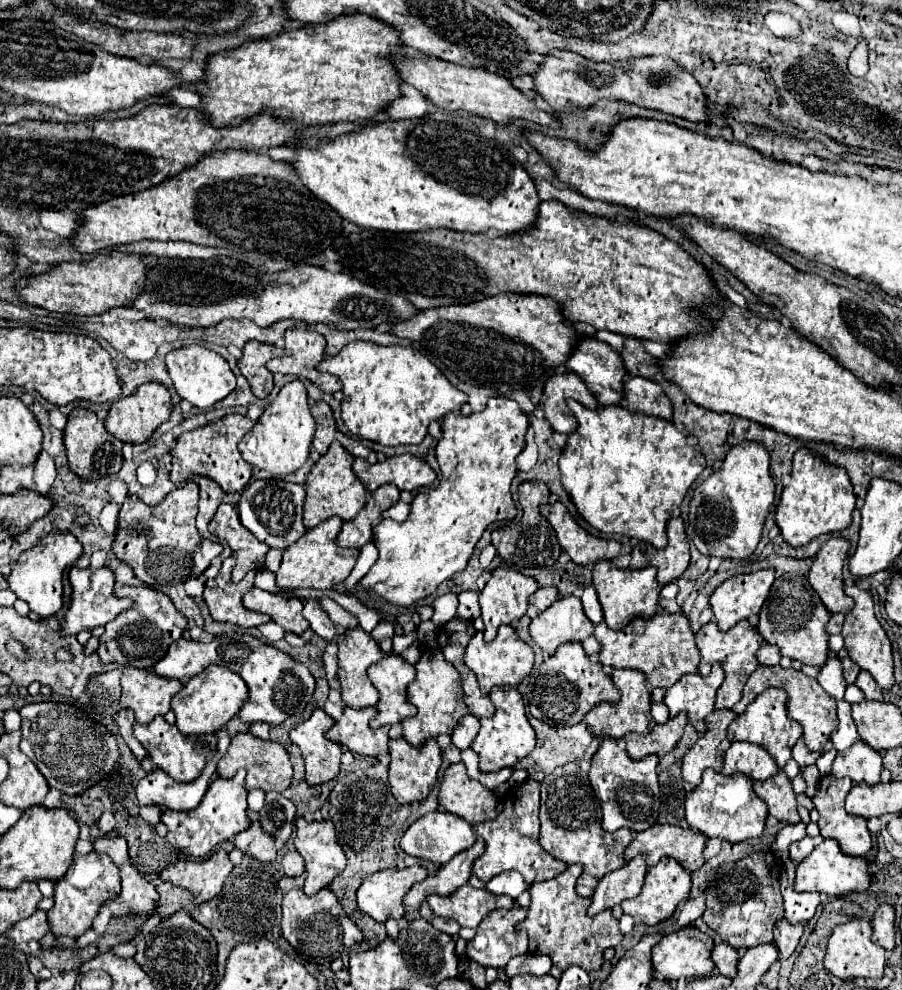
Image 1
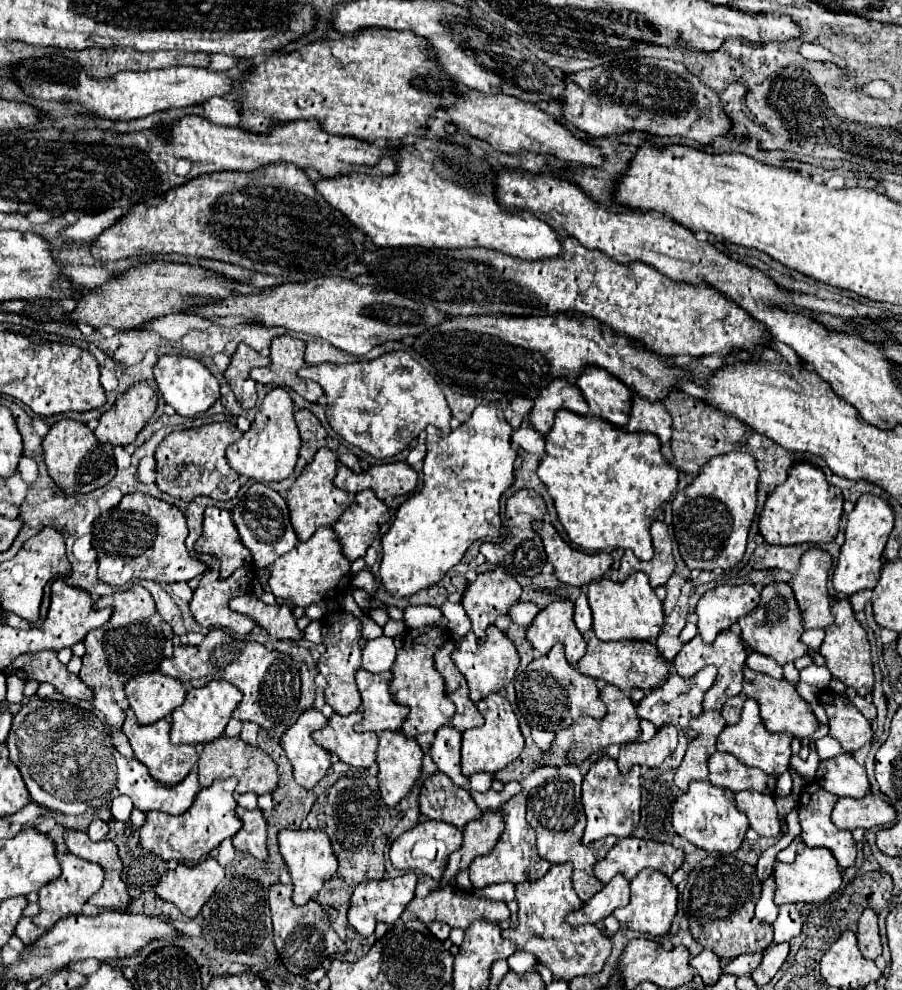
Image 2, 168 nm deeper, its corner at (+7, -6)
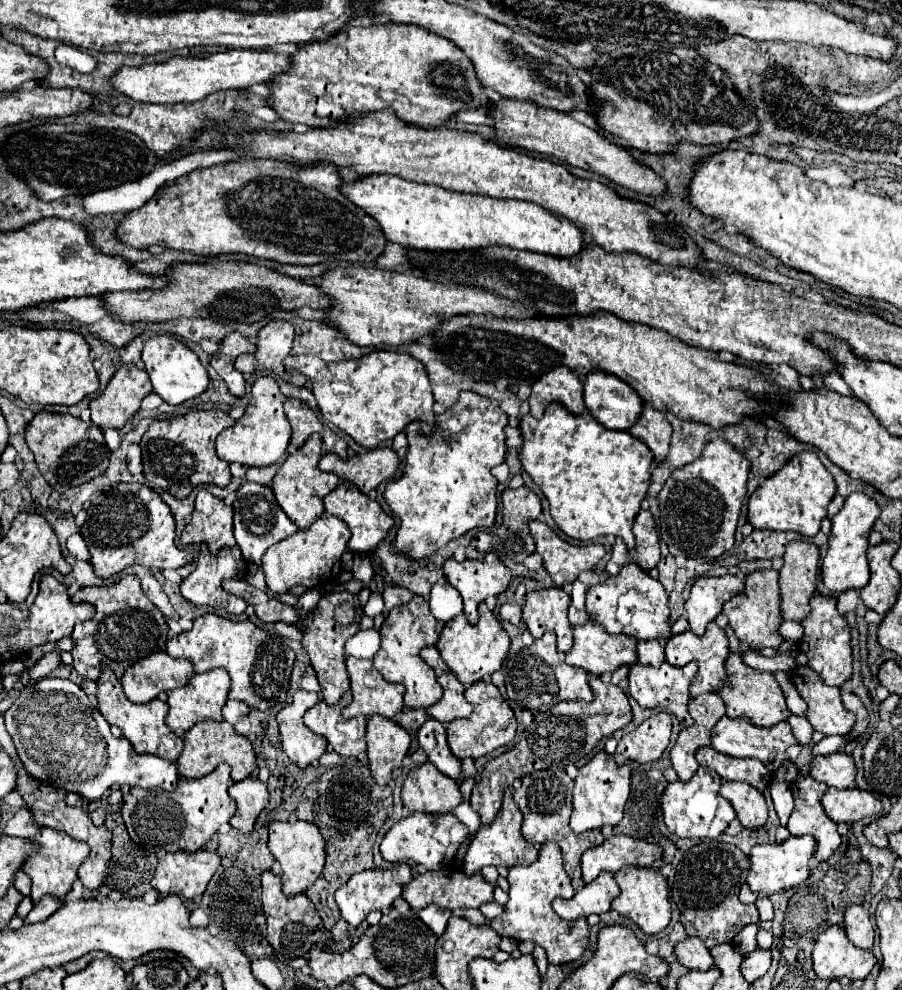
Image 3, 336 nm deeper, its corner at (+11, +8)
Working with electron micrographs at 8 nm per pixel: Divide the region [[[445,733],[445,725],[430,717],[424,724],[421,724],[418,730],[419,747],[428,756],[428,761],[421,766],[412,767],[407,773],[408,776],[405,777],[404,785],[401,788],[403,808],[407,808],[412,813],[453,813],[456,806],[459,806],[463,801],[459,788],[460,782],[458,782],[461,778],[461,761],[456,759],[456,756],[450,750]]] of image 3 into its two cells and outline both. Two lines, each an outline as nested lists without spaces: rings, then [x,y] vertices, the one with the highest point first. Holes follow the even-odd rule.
[[[427,718],[417,733],[419,747],[424,750],[428,761],[432,762],[439,772],[458,781],[461,778],[461,761],[456,759],[450,750],[445,733],[445,725],[438,720]]]
[[[427,761],[412,767],[401,788],[403,808],[412,813],[448,814],[462,803],[460,782],[439,772]]]

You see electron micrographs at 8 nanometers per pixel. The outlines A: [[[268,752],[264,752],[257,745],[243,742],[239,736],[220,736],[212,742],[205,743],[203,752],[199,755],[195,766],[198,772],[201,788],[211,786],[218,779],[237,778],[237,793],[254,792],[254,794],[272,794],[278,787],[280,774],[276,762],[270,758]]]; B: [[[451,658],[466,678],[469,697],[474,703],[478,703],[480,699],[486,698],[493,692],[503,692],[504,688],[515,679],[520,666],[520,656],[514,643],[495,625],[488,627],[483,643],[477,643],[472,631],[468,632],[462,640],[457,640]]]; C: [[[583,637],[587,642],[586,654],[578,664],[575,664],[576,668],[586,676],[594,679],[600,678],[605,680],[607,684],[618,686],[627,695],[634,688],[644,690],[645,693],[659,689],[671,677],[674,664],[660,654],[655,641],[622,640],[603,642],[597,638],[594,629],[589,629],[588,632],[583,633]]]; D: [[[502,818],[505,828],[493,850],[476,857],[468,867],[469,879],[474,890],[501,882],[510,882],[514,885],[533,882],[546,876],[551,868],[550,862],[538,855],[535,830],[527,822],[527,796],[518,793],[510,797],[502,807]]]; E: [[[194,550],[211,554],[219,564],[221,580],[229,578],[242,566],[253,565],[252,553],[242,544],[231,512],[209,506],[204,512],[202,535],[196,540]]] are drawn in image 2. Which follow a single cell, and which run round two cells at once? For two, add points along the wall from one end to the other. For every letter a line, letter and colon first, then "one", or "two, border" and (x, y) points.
A: one
B: one
C: one
D: one
E: one

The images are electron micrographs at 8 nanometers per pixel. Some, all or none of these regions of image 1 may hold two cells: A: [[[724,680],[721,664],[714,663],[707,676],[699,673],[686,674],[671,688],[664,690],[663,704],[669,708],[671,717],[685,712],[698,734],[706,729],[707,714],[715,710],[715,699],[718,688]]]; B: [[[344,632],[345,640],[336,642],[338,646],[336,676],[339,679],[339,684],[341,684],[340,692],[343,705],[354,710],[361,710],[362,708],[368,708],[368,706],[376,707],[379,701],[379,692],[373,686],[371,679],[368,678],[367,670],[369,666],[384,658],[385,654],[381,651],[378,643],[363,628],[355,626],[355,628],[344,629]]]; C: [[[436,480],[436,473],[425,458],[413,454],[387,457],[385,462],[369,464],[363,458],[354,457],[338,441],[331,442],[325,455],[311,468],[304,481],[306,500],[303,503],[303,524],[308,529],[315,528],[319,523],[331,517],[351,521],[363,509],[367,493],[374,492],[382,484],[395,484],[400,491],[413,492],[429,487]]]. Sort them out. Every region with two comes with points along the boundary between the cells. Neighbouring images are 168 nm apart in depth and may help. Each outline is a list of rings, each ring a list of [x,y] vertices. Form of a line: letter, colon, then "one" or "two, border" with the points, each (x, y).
A: one
B: one
C: two, border (354, 457), (350, 468), (367, 492)

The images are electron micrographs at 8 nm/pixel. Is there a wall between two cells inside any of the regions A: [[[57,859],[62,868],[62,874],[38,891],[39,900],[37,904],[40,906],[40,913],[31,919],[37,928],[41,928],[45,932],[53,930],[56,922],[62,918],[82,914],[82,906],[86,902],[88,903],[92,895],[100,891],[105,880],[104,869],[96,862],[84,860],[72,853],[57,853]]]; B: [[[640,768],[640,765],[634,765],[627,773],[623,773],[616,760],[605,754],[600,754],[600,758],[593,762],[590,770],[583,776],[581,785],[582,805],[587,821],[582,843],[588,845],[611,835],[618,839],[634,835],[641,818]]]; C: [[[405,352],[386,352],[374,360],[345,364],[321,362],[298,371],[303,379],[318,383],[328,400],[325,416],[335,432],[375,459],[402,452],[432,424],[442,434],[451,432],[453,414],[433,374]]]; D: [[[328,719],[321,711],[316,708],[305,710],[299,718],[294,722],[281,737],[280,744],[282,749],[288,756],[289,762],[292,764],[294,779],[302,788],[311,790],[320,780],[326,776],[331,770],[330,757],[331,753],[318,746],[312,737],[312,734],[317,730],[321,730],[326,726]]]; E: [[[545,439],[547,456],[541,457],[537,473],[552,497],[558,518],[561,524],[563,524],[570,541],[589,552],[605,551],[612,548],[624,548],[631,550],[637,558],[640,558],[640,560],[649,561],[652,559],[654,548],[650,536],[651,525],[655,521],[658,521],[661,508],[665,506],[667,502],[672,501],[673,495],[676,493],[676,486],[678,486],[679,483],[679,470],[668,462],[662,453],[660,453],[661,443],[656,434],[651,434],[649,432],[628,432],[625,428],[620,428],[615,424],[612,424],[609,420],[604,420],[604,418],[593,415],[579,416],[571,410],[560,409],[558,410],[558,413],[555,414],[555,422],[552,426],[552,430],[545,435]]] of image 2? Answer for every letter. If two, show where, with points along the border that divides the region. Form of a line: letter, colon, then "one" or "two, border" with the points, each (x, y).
A: one
B: one
C: one
D: one
E: one

